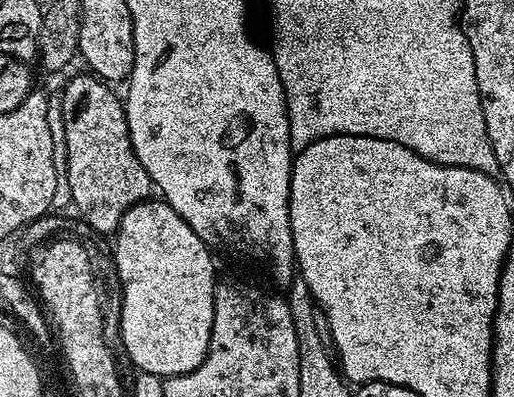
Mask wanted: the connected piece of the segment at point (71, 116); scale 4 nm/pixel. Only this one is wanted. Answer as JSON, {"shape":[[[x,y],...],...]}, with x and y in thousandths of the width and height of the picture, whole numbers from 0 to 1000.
{"shape":[[[181,186],[142,189],[150,191],[138,194],[115,232],[128,327],[123,443],[134,451],[134,494],[150,521],[148,542],[187,584],[220,589],[239,539],[292,501],[302,466],[259,375],[237,244]]]}

